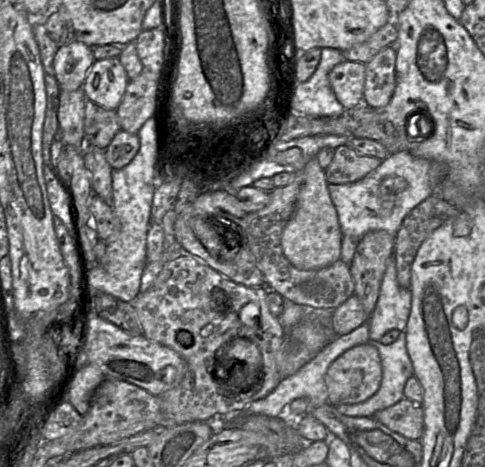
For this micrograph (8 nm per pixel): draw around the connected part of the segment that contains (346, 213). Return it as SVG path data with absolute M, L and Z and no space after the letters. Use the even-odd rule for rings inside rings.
M400 151L388 154L379 167L359 181L347 184L328 183L342 235L360 239L369 232L379 230L396 235L405 217L433 194L433 184L443 180L446 173L447 166L443 163Z

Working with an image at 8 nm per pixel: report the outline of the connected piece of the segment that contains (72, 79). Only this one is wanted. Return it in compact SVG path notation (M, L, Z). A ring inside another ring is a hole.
M74 39L58 47L53 59L54 76L61 90L81 89L87 73L93 65L92 48Z

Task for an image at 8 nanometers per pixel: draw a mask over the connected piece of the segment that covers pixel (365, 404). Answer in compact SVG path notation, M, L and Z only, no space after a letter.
M406 331L400 332L398 338L391 344L385 345L379 340L369 340L377 348L382 364L382 380L379 389L368 399L355 404L336 405L338 410L352 417L373 417L376 412L392 406L404 398L404 386L409 377L414 374L413 364L406 346Z

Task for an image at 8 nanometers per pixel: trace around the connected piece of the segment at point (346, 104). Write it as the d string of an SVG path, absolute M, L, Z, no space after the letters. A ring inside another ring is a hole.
M345 60L329 72L328 78L336 98L346 111L363 103L365 64Z

